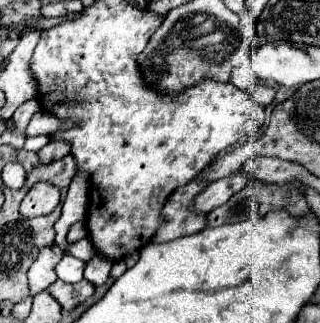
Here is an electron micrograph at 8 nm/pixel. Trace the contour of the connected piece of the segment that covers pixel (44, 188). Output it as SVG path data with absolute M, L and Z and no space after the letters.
M35 183L35 185L27 191L25 199L21 201L21 215L25 215L25 217L49 215L49 213L59 205L59 202L59 189L55 189L53 185Z

